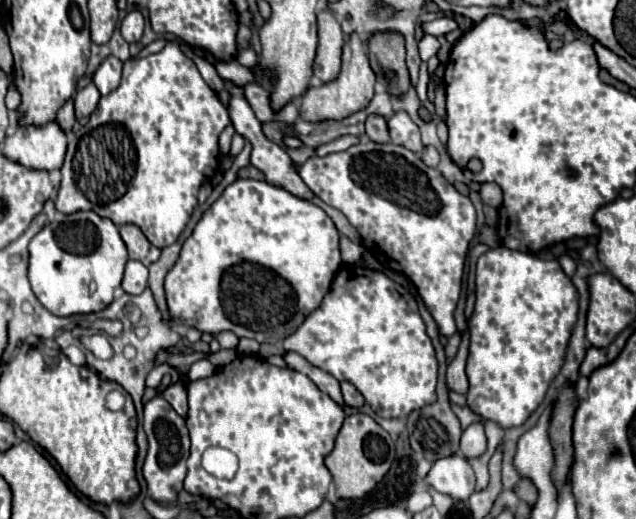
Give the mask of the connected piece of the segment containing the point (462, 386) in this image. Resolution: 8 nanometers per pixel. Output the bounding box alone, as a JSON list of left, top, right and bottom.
[447,330,469,394]

